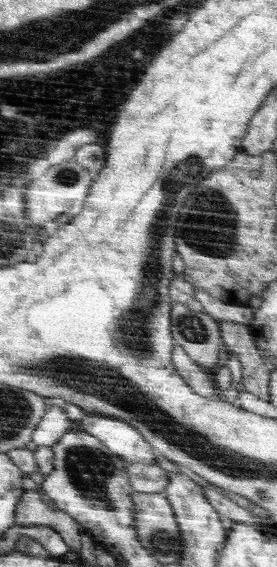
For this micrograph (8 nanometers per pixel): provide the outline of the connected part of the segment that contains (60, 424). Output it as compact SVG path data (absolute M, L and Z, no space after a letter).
M48 406L40 423L32 432L32 443L36 443L37 446L52 448L55 443L58 443L62 435L74 426L76 426L76 422L68 417L64 408Z

